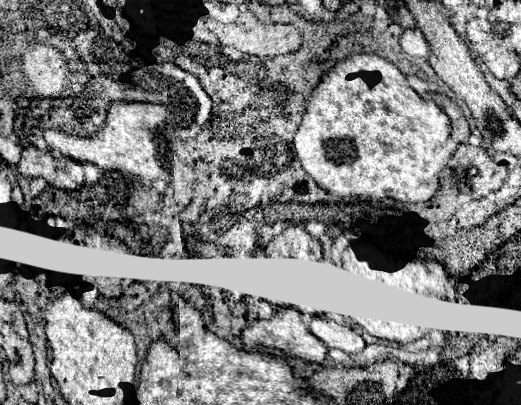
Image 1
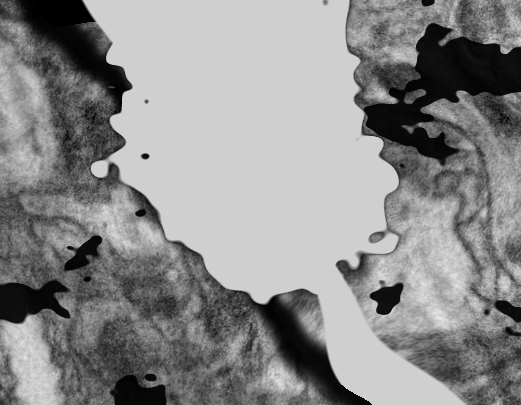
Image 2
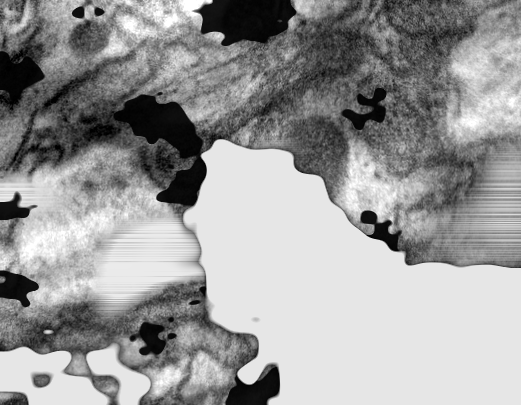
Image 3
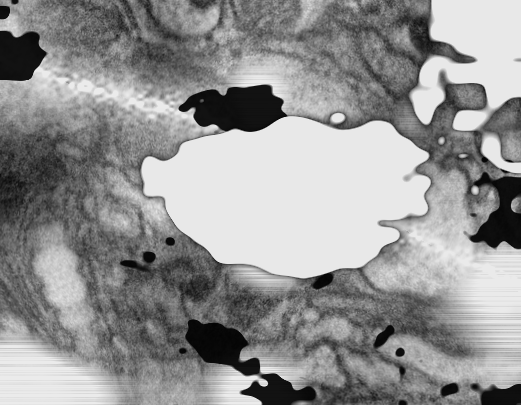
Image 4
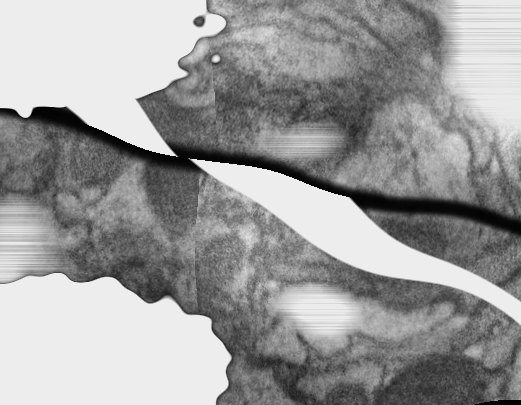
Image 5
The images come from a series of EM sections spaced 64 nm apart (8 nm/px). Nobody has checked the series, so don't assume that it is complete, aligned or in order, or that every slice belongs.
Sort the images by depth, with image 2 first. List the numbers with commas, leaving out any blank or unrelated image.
2, 3, 4, 5, 1

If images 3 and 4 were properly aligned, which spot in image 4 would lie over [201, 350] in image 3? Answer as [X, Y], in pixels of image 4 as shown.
[324, 345]

